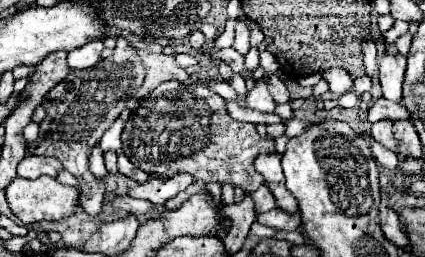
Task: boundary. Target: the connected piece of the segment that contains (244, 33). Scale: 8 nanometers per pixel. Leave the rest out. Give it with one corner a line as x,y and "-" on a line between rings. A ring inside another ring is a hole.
242,17
242,19
236,19
236,39
234,39
234,49
236,51
240,51
242,55
246,55
248,53
248,49
250,49
250,41
248,41
248,27
246,27
246,17

